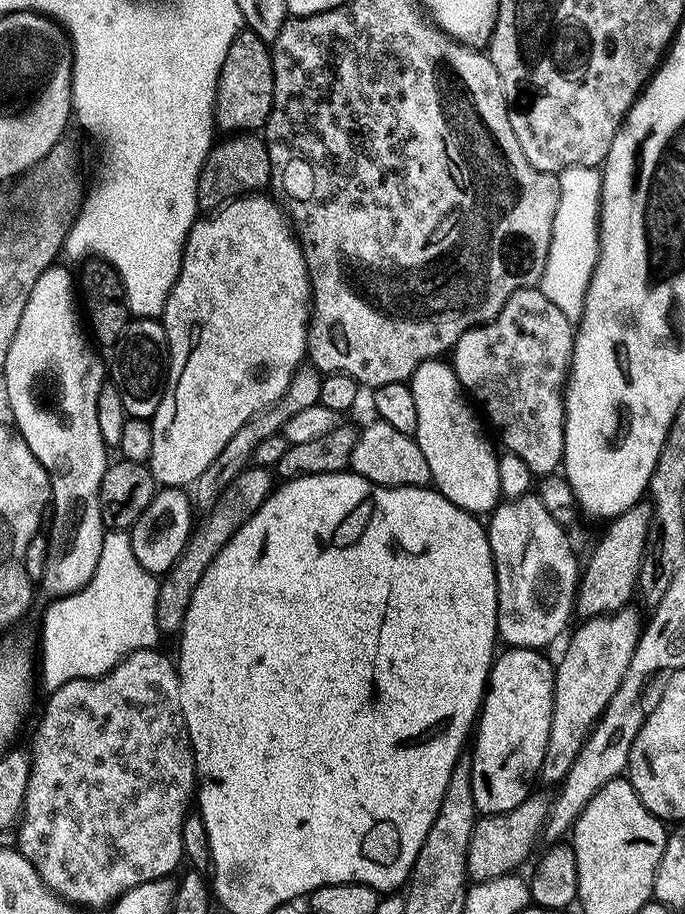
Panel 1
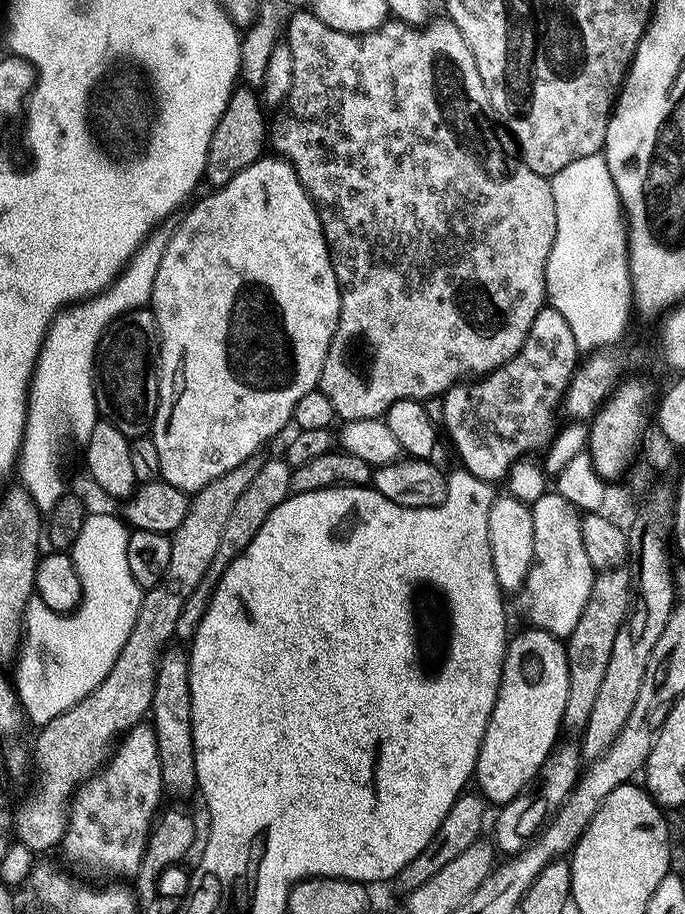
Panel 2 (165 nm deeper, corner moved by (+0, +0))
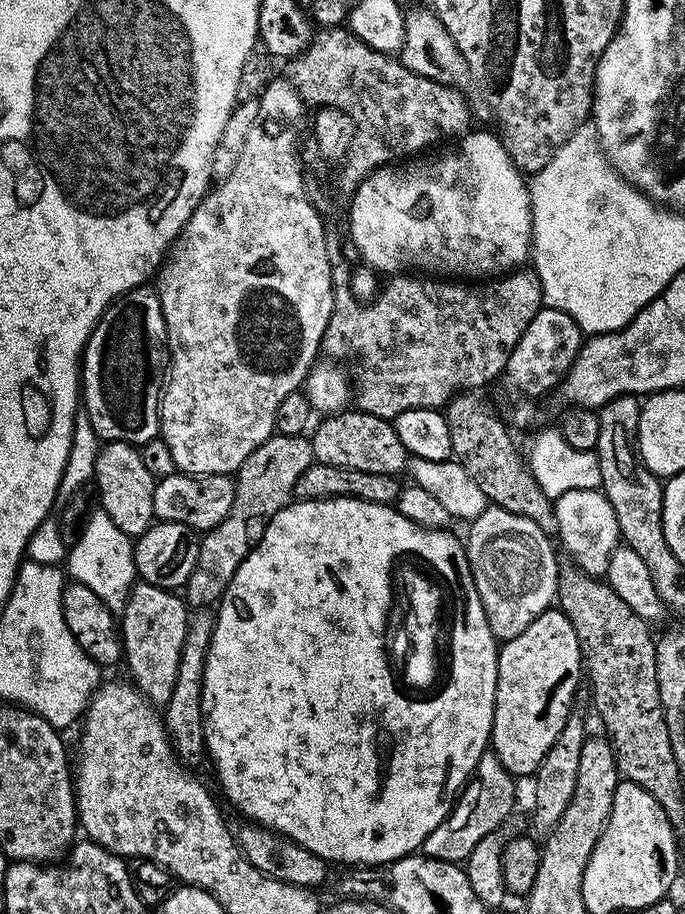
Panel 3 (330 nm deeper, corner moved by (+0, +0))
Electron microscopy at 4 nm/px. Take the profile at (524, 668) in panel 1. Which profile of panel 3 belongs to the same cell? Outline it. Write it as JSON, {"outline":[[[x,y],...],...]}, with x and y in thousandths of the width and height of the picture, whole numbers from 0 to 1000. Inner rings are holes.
{"outline":[[[816,664],[799,665],[785,672],[785,676],[780,676],[780,681],[774,681],[774,685],[768,685],[768,689],[762,689],[762,694],[728,706],[727,751],[715,818],[727,825],[727,829],[733,829],[733,838],[739,838],[745,848],[764,851],[781,846],[803,816],[809,816],[809,807],[820,803],[820,794],[826,794],[831,783],[836,782],[835,769],[841,766],[841,752],[845,748],[850,748],[850,723],[844,694],[838,694],[832,676],[826,676]]]}

